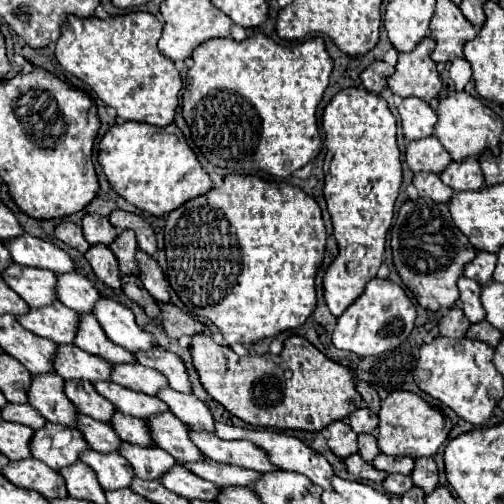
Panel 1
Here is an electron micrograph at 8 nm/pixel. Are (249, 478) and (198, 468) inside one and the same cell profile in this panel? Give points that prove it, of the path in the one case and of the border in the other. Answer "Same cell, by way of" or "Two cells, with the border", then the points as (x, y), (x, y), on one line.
Same cell, by way of (224, 479)

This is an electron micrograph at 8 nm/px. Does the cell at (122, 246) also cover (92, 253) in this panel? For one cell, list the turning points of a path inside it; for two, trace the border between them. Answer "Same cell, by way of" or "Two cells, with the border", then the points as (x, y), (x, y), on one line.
Two cells, with the border (109, 245), (109, 248), (113, 251), (113, 254), (117, 259), (119, 270), (121, 271), (122, 275)

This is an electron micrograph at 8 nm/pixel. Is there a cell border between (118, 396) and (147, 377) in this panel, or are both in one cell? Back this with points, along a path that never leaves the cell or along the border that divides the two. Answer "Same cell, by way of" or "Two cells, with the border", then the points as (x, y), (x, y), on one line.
Two cells, with the border (111, 381), (119, 384), (119, 386), (129, 388), (129, 390), (158, 397)

